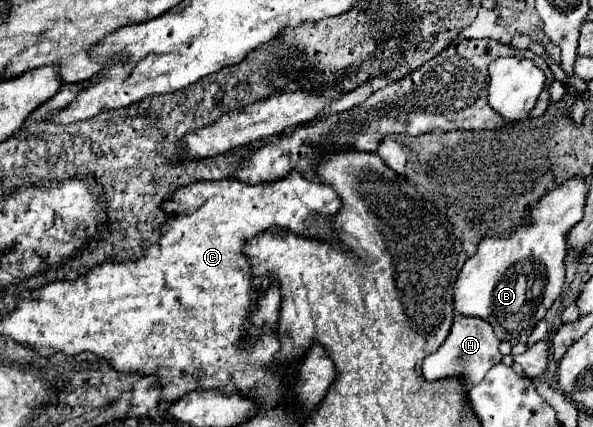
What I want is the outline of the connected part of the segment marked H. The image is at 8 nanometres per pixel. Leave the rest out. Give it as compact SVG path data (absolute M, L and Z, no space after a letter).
M459 313L453 319L453 327L449 337L445 339L445 343L431 355L425 357L423 361L423 375L427 381L435 381L435 379L443 379L443 377L451 377L457 375L465 381L467 389L475 387L485 373L497 365L501 361L501 351L499 351L499 339L493 333L493 327L487 321L481 321L479 317L461 317Z

